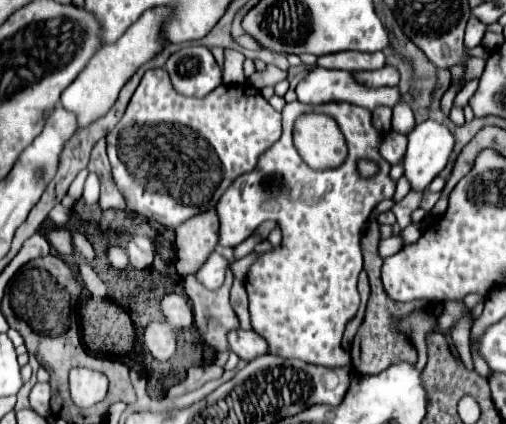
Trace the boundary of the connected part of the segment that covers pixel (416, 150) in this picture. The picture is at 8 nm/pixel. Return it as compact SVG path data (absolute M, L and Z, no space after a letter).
M425 120L417 124L407 138L409 146L403 158L405 176L411 182L411 190L425 190L447 166L455 148L455 136L445 124L437 120Z

